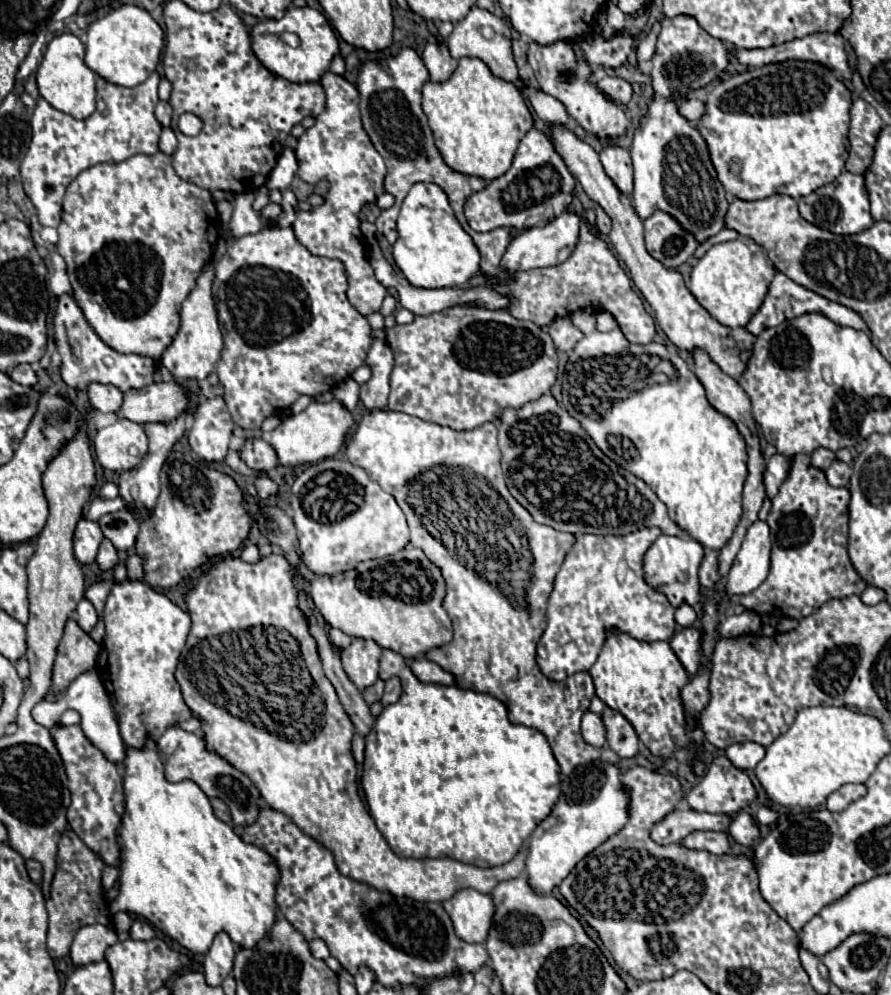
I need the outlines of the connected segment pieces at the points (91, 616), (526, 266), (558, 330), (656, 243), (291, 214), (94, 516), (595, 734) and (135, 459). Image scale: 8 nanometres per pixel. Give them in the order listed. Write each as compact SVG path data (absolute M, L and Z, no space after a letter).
M81 600L75 610L75 620L83 630L93 630L97 624L97 612L89 600Z
M565 210L561 216L557 216L555 220L551 220L549 224L535 226L529 230L523 230L515 236L515 240L511 242L511 246L507 248L501 266L511 270L511 272L519 272L519 270L531 270L531 268L547 268L547 266L557 266L563 264L571 254L573 248L577 246L579 240L579 230L581 230L581 216L575 212Z
M559 318L549 326L549 334L555 342L555 346L563 352L571 352L575 344L581 340L583 332L569 320L569 318Z
M655 212L645 218L647 252L667 268L677 268L687 262L699 242L691 232L685 232L667 212Z
M287 189L282 193L282 201L281 206L283 208L283 212L276 220L276 224L280 227L289 227L295 221L295 217L297 215L296 205L297 205L297 198L295 194Z
M99 496L93 498L91 506L89 506L89 512L87 512L87 518L89 520L99 520L103 514L111 514L111 512L117 512L123 508L123 500L121 498L115 498L115 500L101 500Z
M587 712L583 716L583 722L581 722L581 734L585 738L585 742L593 744L593 746L603 746L607 740L605 740L605 726L601 724L601 716L593 714L593 712Z
M119 418L117 422L97 432L93 446L103 468L113 472L127 472L143 460L147 452L147 436L141 424Z

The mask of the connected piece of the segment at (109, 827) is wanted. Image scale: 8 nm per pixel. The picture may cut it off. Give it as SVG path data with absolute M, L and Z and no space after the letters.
M55 726L51 728L53 742L61 754L71 792L71 806L67 808L67 820L73 832L97 852L105 864L121 864L121 846L117 844L117 828L125 814L125 794L121 792L121 770L109 762L99 748L95 748L83 734L81 726Z

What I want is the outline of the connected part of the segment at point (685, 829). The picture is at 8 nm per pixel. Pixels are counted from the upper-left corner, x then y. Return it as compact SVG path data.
M682 800L673 812L669 812L651 828L651 840L655 840L661 846L669 846L681 842L693 830L725 830L727 824L729 816L695 812Z

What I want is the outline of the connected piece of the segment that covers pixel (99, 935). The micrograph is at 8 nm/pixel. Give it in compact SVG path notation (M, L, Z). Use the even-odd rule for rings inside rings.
M103 924L83 926L71 944L71 960L75 966L91 964L103 958L103 952L117 942L117 934L113 928Z

